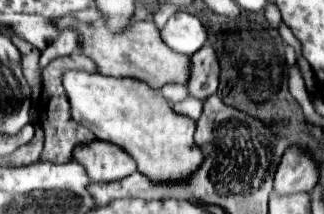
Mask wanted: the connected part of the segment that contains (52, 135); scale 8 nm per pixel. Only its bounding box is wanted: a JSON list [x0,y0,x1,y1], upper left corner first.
[39,52,97,162]

